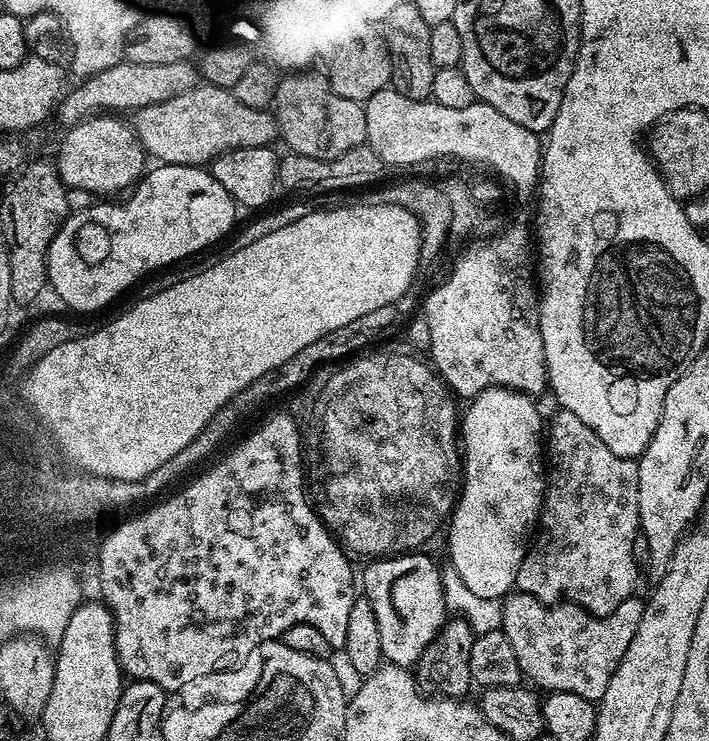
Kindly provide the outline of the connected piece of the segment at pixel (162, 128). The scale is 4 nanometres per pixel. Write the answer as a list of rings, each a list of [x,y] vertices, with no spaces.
[[[215,86],[203,87],[196,88],[193,92],[177,94],[163,104],[142,108],[135,113],[135,136],[151,159],[153,156],[160,164],[181,164],[184,167],[208,166],[217,158],[227,157],[229,152],[236,152],[240,148],[261,147],[262,140],[256,137],[256,123],[259,122],[261,113],[257,109],[247,108],[237,100],[235,91]]]

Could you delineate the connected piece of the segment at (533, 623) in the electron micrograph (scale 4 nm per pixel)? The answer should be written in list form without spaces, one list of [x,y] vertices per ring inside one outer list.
[[[516,590],[503,601],[502,630],[514,646],[514,658],[518,658],[525,681],[533,680],[528,682],[537,689],[544,688],[545,693],[569,692],[599,702],[614,670],[618,670],[618,662],[622,662],[622,654],[626,654],[626,646],[630,646],[630,638],[638,630],[638,622],[642,622],[644,606],[645,601],[634,594],[618,610],[595,616],[576,604],[544,604],[529,592]]]

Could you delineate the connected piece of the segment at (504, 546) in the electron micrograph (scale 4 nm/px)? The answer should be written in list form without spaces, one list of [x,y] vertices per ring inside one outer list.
[[[487,388],[471,397],[469,404],[472,405],[465,412],[463,409],[458,424],[464,451],[462,487],[446,528],[448,552],[452,555],[450,564],[478,598],[500,600],[516,588],[516,575],[544,506],[546,448],[542,437],[546,432],[546,420],[540,417],[532,400],[535,399],[531,395],[515,392],[513,388]]]

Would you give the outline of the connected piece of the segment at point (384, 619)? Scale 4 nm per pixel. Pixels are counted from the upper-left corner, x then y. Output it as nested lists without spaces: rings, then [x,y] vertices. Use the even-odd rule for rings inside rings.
[[[413,550],[407,554],[393,554],[376,558],[364,572],[362,592],[378,618],[378,635],[382,638],[382,654],[389,664],[411,669],[418,662],[422,650],[446,623],[441,565],[436,565],[425,553]]]

